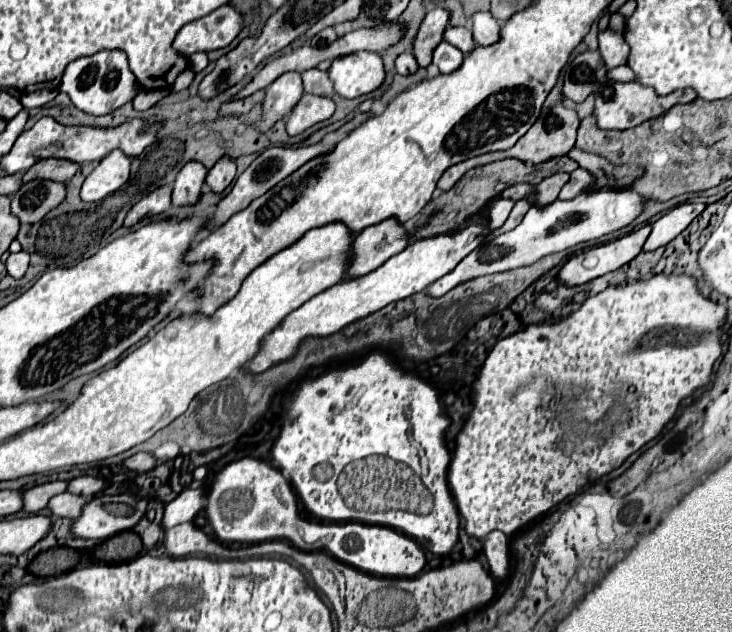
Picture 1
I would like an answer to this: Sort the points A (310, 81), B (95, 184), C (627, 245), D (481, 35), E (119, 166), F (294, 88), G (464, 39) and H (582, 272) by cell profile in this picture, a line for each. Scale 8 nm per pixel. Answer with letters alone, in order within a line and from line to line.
A
B E
C H
D
F
G

